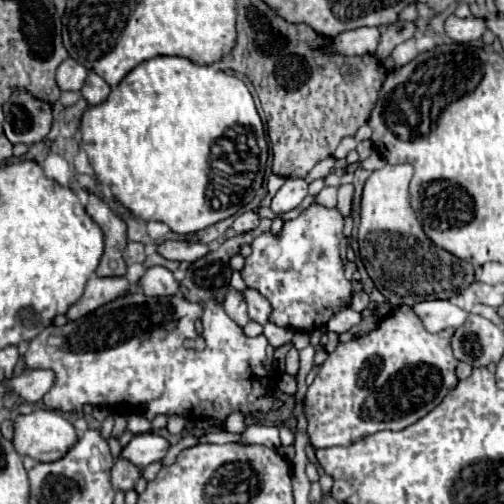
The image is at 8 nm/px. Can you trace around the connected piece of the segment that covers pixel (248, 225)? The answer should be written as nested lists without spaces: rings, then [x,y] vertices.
[[[246,211],[246,213],[242,213],[240,217],[236,217],[234,219],[234,225],[232,225],[232,229],[236,231],[236,233],[246,233],[246,231],[250,231],[250,229],[254,229],[256,225],[258,225],[258,215],[254,213],[254,211]]]

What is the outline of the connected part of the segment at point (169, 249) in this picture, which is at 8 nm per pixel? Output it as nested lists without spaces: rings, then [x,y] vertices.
[[[162,241],[156,251],[170,261],[196,261],[208,253],[208,247],[198,241]]]

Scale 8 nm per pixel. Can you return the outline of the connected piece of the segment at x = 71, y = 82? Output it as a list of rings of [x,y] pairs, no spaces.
[[[66,59],[56,71],[56,83],[60,91],[80,91],[86,77],[88,77],[88,71],[74,59]]]

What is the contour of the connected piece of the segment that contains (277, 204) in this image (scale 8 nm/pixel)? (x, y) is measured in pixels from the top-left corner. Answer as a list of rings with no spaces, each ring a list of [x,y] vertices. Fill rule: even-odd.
[[[286,179],[286,183],[272,197],[270,207],[274,213],[284,213],[296,209],[306,195],[308,195],[308,183],[304,179]]]

